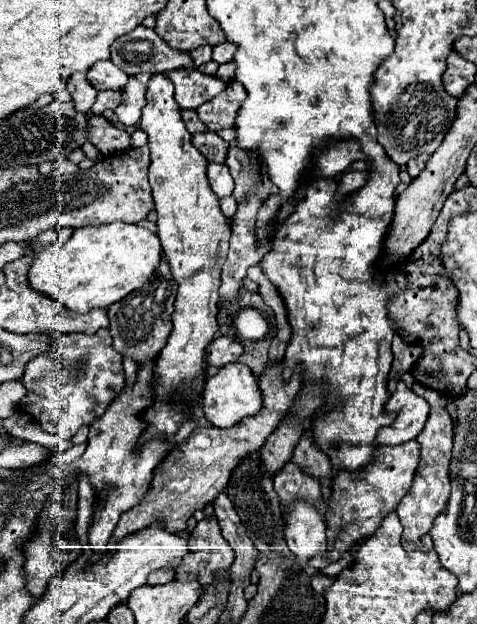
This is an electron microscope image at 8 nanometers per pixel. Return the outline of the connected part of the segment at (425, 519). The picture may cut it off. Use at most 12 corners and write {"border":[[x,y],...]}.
{"border":[[412,387],[430,403],[416,439],[414,485],[398,503],[402,547],[422,549],[450,497],[454,435],[448,397]]}

